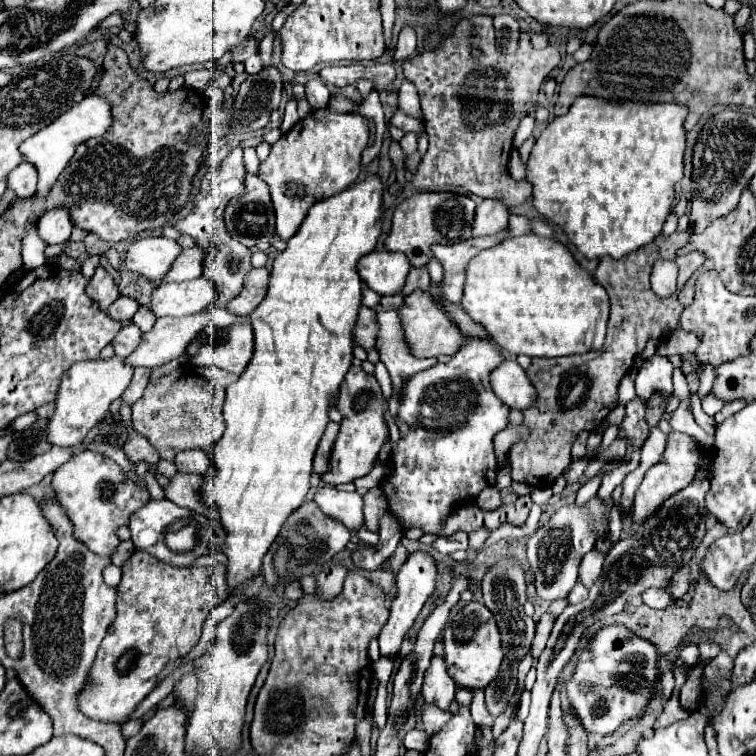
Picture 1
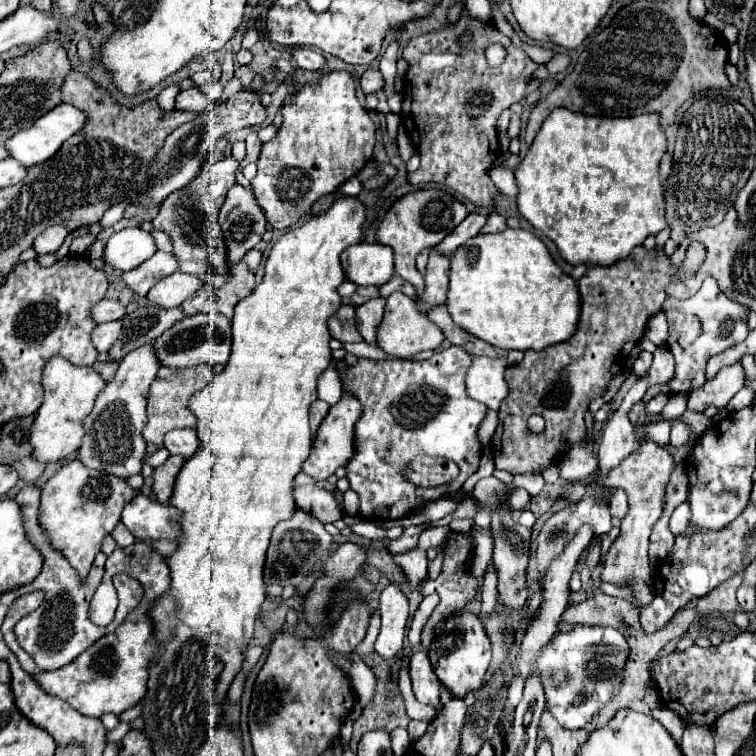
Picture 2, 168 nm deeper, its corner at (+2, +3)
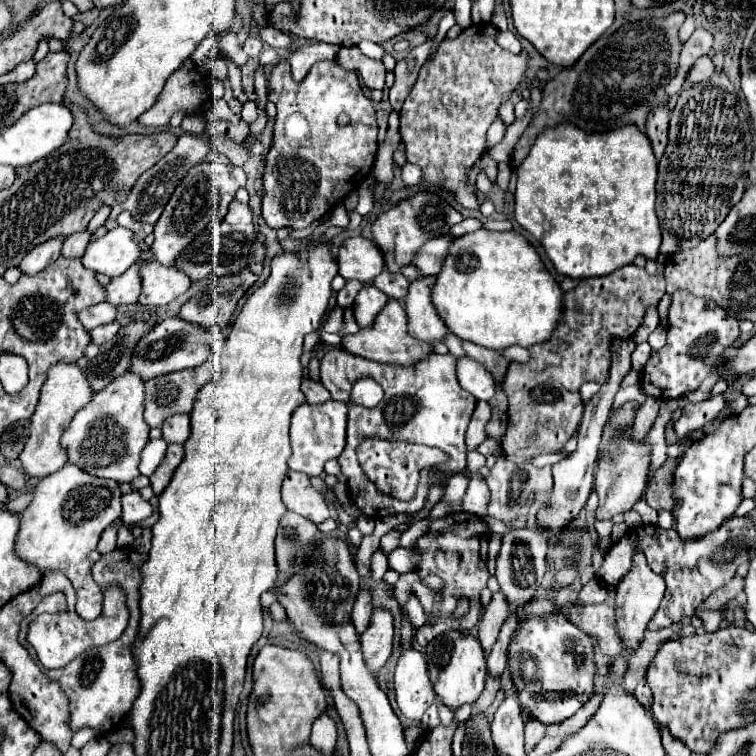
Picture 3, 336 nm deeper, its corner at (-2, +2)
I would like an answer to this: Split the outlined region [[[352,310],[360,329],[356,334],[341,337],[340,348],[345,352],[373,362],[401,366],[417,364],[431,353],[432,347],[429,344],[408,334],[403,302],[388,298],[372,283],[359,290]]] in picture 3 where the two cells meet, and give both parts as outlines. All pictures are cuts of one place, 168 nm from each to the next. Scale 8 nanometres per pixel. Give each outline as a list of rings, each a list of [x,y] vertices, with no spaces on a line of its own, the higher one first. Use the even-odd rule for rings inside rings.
[[[372,283],[364,285],[353,303],[353,313],[360,328],[371,326],[378,312],[383,310],[390,298]]]
[[[389,299],[381,312],[378,312],[373,324],[365,328],[360,328],[356,334],[350,334],[341,337],[342,350],[360,356],[366,360],[373,362],[380,362],[382,364],[391,365],[414,365],[417,362],[429,356],[432,347],[429,344],[417,340],[408,334],[406,312],[404,310],[403,302],[396,299]]]

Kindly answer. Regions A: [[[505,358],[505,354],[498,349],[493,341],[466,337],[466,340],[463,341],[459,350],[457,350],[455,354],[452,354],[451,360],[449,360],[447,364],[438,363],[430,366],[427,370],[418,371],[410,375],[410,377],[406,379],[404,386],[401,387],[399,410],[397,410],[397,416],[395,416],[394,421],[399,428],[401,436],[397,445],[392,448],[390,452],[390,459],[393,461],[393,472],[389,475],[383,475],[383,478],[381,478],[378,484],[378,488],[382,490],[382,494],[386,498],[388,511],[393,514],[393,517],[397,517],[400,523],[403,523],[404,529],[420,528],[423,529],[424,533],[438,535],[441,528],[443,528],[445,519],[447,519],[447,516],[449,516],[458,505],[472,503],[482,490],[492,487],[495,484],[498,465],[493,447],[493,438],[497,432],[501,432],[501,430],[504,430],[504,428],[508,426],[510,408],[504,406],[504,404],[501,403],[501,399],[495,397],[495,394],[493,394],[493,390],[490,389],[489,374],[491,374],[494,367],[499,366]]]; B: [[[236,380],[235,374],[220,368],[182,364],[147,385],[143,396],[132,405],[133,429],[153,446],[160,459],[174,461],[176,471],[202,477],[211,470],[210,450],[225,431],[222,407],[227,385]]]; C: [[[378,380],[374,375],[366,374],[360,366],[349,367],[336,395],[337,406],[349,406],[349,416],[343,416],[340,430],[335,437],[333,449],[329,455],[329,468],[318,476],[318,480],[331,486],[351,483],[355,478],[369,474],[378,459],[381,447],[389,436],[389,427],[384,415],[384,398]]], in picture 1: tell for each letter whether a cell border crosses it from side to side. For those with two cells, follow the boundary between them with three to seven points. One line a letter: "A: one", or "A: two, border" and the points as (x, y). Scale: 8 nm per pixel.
A: one
B: two, border (208, 454), (199, 447), (183, 448), (176, 453), (174, 460)
C: one

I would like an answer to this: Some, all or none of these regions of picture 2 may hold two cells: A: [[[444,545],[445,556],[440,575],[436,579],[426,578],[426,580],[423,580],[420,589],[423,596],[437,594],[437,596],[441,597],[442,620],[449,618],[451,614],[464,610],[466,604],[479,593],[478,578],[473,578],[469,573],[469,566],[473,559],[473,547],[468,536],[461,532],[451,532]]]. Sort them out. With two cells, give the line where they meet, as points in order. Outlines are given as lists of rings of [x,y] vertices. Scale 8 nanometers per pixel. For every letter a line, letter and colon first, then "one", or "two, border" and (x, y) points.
A: one

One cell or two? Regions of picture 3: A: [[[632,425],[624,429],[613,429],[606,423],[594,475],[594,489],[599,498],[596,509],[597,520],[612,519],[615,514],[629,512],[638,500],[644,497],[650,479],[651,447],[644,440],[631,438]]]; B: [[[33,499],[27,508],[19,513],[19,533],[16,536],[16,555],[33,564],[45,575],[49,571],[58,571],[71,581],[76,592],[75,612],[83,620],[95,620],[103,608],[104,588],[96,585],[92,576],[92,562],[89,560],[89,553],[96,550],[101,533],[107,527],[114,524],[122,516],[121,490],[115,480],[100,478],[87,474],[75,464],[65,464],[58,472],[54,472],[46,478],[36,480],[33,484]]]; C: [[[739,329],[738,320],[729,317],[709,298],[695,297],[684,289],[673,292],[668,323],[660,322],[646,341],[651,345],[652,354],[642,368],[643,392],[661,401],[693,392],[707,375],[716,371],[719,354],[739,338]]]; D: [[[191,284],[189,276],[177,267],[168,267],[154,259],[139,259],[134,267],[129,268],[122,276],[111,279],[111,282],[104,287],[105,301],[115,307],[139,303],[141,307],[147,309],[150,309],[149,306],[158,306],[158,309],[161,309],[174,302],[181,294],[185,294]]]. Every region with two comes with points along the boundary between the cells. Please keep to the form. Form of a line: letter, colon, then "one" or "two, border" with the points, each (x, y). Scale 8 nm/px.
A: one
B: one
C: two, border (666, 323), (664, 344), (652, 351)
D: two, border (136, 264), (140, 277), (140, 293), (136, 300), (137, 302)

